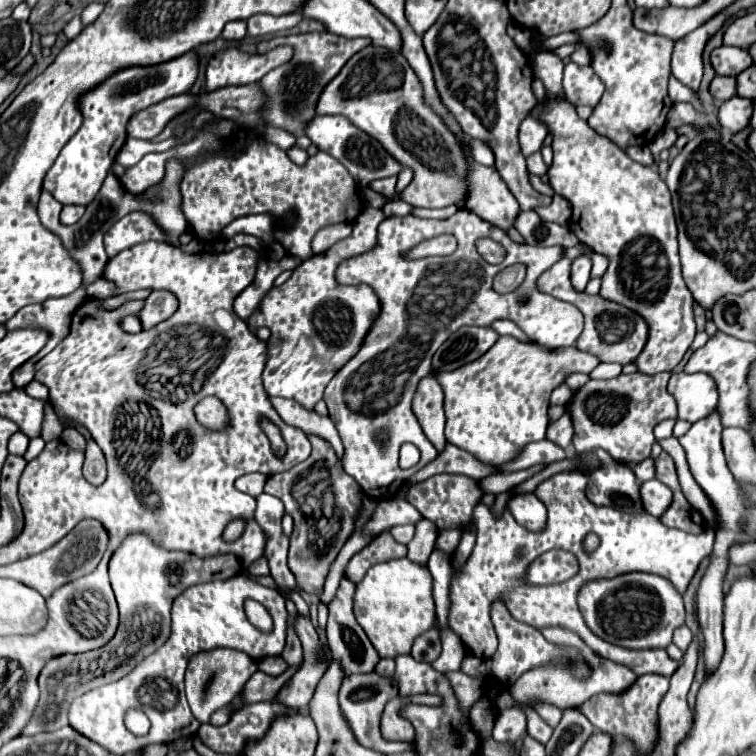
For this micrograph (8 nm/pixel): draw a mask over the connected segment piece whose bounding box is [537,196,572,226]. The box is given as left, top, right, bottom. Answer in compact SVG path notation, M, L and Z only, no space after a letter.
M559 196L559 198L553 200L551 206L549 208L537 208L537 214L543 216L543 220L553 220L553 222L562 226L568 225L572 214L570 203Z

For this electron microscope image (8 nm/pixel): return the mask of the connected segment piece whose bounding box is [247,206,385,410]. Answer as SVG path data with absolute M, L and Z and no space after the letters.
M367 206L353 220L349 237L331 246L327 252L301 262L291 278L281 286L275 286L261 302L259 310L247 320L251 328L267 326L271 330L269 358L261 376L269 396L291 398L305 410L313 410L323 398L327 382L355 354L355 350L359 350L367 330L379 314L379 298L367 284L339 284L335 280L335 268L341 260L357 256L375 244L377 226L383 218L383 210Z

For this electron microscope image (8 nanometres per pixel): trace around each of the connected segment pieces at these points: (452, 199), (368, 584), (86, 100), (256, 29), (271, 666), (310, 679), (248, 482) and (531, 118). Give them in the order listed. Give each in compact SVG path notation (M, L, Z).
M373 44L359 50L323 90L317 114L349 118L359 130L377 138L403 166L413 168L413 182L397 198L417 208L443 208L465 200L463 178L467 162L459 150L459 142L441 118L423 104L421 84L401 52Z
M409 558L383 562L369 568L355 590L355 616L367 634L371 634L371 630L383 630L383 624L385 630L411 630L411 634L407 634L407 646L411 646L415 638L431 630L437 620L433 576L429 568L423 568Z
M191 50L191 54L183 54L171 62L161 62L159 66L127 66L127 70L117 70L99 86L81 94L77 104L83 114L83 124L63 146L55 164L45 174L43 190L55 196L61 204L89 204L109 174L119 148L125 144L129 118L169 96L187 94L195 84L197 74L199 56Z
M297 12L285 14L285 16L269 16L269 14L257 14L251 16L247 20L247 34L253 38L261 38L261 36L269 36L275 34L279 30L289 30L293 28L303 16Z
M269 656L259 660L259 670L271 676L281 676L287 670L287 662L281 656Z
M303 616L297 618L297 634L301 638L303 644L303 652L305 652L305 660L303 666L289 678L289 682L285 682L285 686L279 690L277 698L297 710L307 708L307 704L311 702L315 688L319 684L319 680L323 678L325 670L327 670L327 662L321 660L321 652L323 652L323 644L319 640L317 630L313 628L311 620L305 620Z
M259 472L245 474L235 482L235 488L241 490L241 492L247 492L253 498L257 498L259 494L263 493L266 480L267 476Z
M535 112L527 114L527 118L519 126L519 144L521 144L521 152L525 158L541 150L547 132L549 132L547 124L541 122Z

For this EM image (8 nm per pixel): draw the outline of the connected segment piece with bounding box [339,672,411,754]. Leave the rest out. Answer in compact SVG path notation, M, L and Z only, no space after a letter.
M367 672L367 674L351 674L345 678L341 692L339 692L339 706L341 706L341 714L343 718L349 722L355 738L359 738L359 742L367 748L385 752L385 754L395 754L395 752L411 752L411 746L399 746L399 744L391 744L385 742L379 734L379 716L383 712L383 706L389 698L393 698L393 694L397 692L397 684L393 678L385 678L379 676L377 672Z

